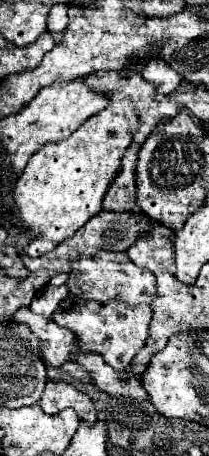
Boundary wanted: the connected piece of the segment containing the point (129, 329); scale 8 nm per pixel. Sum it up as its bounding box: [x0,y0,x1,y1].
[51,295,153,371]

